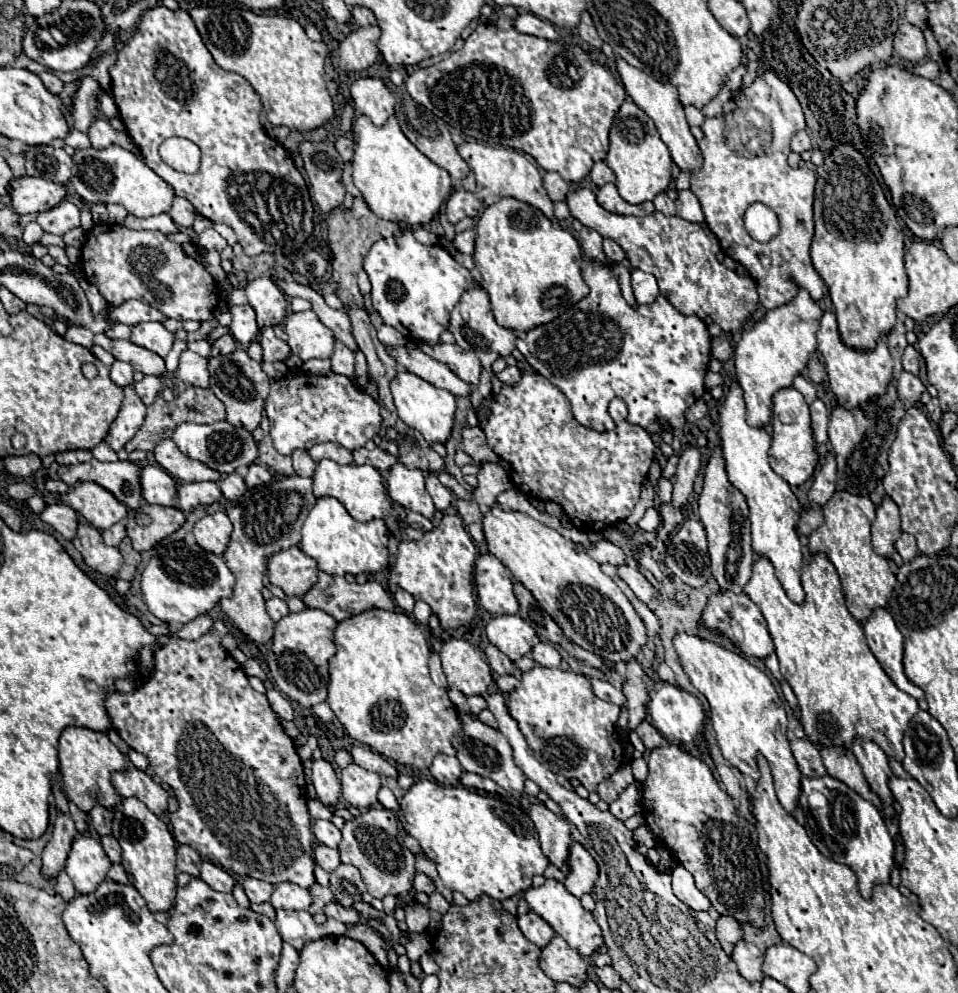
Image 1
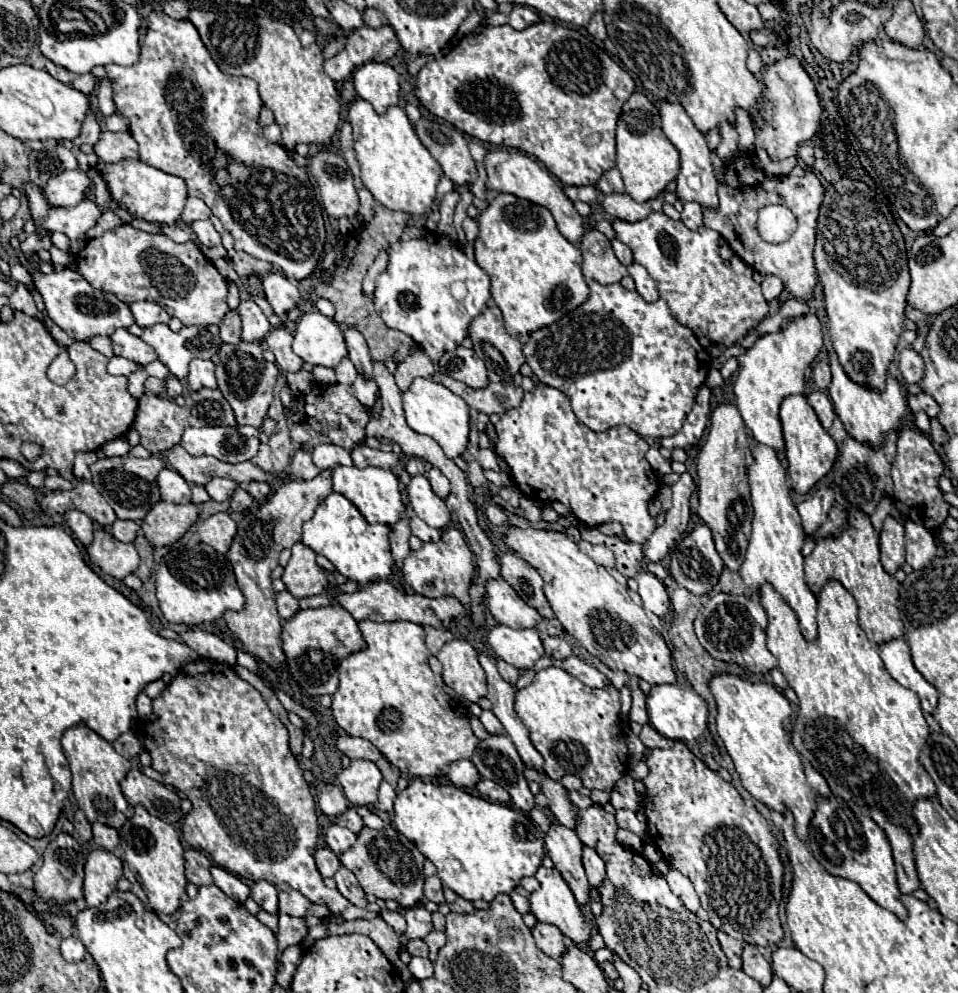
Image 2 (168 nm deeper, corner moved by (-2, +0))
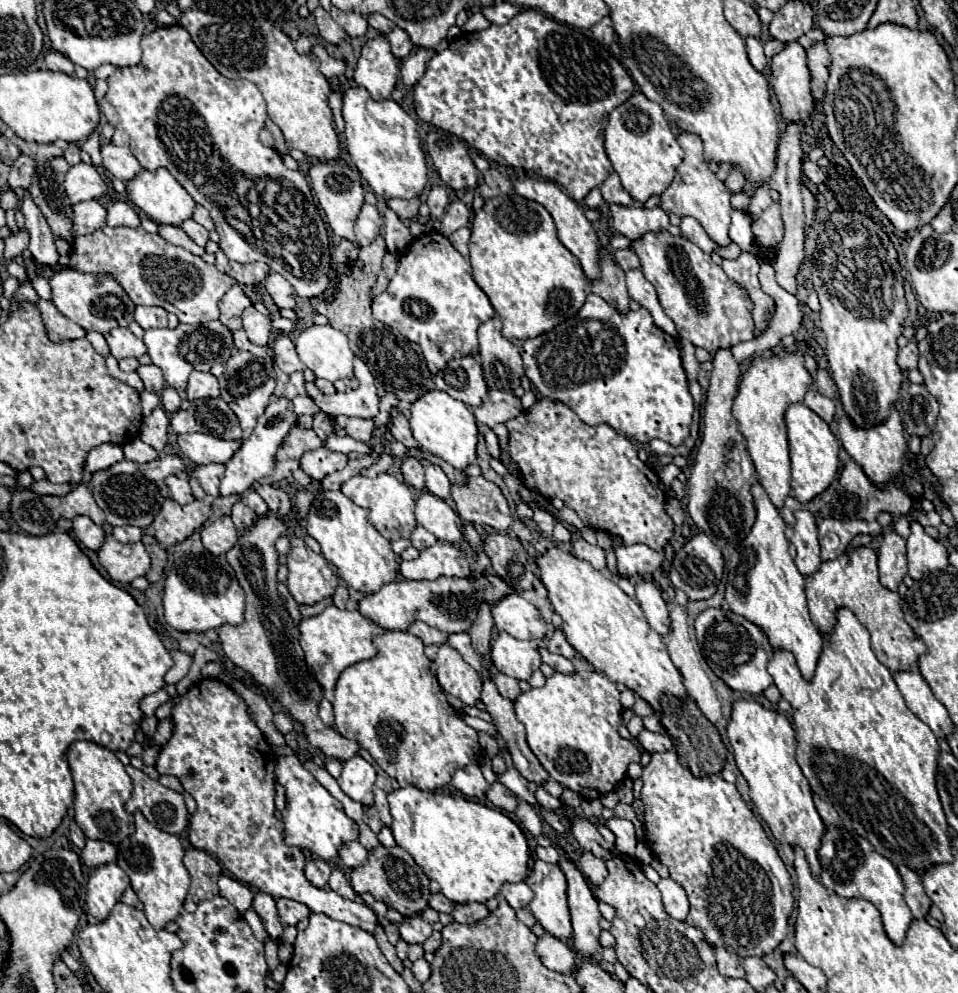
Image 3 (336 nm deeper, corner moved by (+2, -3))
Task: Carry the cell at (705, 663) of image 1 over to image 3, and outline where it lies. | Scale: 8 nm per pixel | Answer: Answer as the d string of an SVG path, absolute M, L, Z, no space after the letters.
M738 699L732 703L732 715L726 727L726 735L734 749L736 765L748 781L750 799L754 801L760 817L770 827L774 839L790 845L800 845L806 853L812 875L818 877L818 847L826 825L812 803L810 785L794 759L796 739L788 717L780 711L762 707L752 699Z

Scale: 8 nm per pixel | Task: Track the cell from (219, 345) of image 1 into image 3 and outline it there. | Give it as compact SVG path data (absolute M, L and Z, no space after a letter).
M234 283L226 295L220 299L218 307L220 307L220 321L224 327L228 327L230 331L238 331L242 327L240 315L246 307L250 307L250 299L244 295L244 291Z

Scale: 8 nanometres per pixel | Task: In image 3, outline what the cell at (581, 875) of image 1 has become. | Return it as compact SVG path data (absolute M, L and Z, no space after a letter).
M584 851L584 853L582 853L578 865L580 865L580 871L584 873L584 877L586 877L592 885L600 885L600 883L608 877L608 869L606 869L604 861L598 859L598 857L594 857L590 851Z

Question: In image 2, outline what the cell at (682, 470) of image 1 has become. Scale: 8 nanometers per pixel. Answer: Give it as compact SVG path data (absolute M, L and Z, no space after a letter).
M684 472L680 476L680 482L682 482L682 486L672 486L674 506L668 510L664 524L658 526L654 530L654 534L642 544L642 554L650 562L660 562L668 554L670 546L676 544L678 540L682 540L682 534L686 532L688 518L690 518L688 500L696 486L688 472Z

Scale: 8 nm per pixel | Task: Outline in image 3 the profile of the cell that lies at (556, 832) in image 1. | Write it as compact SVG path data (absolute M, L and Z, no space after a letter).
M560 857L558 867L568 879L568 905L574 927L574 947L580 953L584 953L584 957L598 957L598 953L602 951L598 943L600 935L598 901L594 899L586 879L582 877L574 861Z

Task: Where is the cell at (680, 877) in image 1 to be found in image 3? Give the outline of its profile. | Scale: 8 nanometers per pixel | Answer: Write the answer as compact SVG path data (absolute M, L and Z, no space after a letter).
M670 877L662 879L658 883L658 889L662 893L662 903L666 913L678 921L684 921L690 911L690 903L688 903L688 897L684 895L684 889Z

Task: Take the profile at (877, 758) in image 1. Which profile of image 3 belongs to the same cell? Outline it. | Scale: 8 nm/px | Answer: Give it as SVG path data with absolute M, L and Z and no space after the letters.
M898 867L898 873L904 881L904 901L908 903L910 911L916 919L924 919L928 915L928 909L930 909L930 899L924 893L920 875L908 867Z

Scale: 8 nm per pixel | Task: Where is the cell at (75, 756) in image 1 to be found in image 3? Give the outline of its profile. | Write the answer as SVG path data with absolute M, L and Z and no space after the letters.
M74 741L68 747L68 765L74 777L74 819L88 839L102 839L118 845L132 835L134 819L124 811L124 803L132 793L132 781L114 751L92 741Z

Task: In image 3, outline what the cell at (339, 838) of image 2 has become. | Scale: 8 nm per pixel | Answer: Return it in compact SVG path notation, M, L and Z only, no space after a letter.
M348 841L348 843L342 843L342 845L340 845L338 855L340 855L342 863L352 869L352 867L358 867L358 865L366 863L368 851L366 851L358 841Z

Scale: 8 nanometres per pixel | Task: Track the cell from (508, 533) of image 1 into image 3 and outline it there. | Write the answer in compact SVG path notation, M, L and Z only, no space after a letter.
M550 547L538 555L536 565L548 591L548 599L562 617L562 631L568 643L582 653L596 671L602 671L614 683L622 683L638 693L652 709L660 709L660 697L664 693L676 695L678 699L686 695L682 677L674 667L662 637L648 625L640 605L608 579L608 575L558 547Z

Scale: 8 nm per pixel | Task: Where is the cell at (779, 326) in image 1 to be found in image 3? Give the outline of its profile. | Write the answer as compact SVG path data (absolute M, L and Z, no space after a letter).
M790 351L780 355L756 357L752 359L748 371L742 375L738 395L734 399L732 415L738 421L738 431L746 437L746 449L756 465L758 481L776 507L782 507L784 499L790 493L790 457L784 411L788 409L788 405L804 401L810 383L812 377L804 367L802 353Z

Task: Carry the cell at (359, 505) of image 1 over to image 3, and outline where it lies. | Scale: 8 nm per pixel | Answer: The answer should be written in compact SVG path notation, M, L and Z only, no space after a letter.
M382 473L374 479L364 477L364 475L356 475L352 479L348 479L346 483L342 483L340 491L352 499L358 507L368 509L368 521L372 523L372 527L384 535L388 541L396 541L400 537L410 537L410 533L416 527L416 519L414 519L414 491L406 485L400 483L394 475Z

